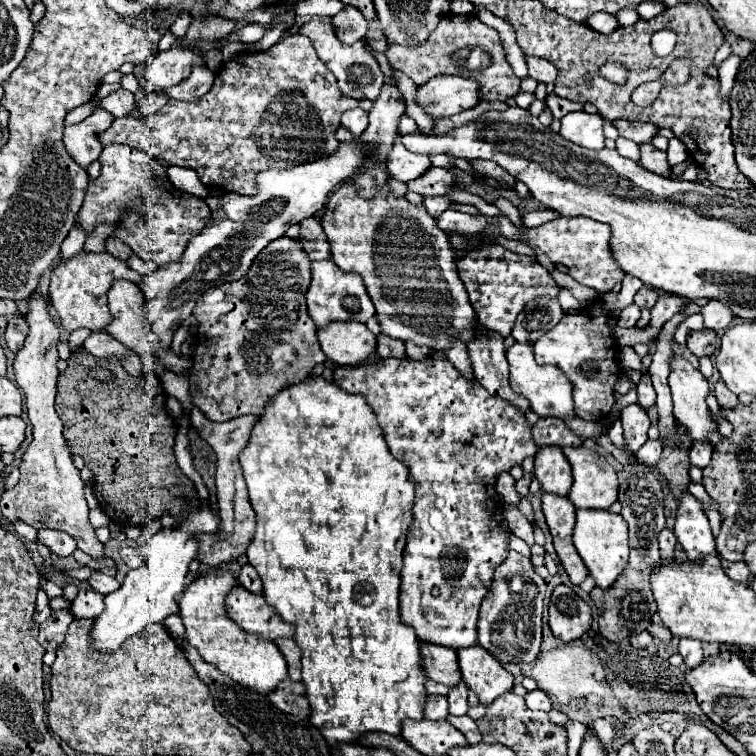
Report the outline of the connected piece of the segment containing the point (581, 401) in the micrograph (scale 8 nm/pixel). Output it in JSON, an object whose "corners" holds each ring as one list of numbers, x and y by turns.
{"corners":[[626,276,622,282,620,294,608,292,600,298,596,304,594,314,564,314,564,318,550,330,546,332,536,344,534,344,534,354,538,364,552,364,558,366,568,380,574,386,574,414,584,420,598,422,606,418,616,402,614,398,614,384,620,378,620,366,616,362,616,344,612,330,616,326,616,320,612,318,614,310,626,308,632,304,634,294,642,288,642,282,634,276]]}

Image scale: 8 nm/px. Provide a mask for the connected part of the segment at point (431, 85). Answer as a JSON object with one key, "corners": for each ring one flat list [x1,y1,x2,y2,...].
{"corners":[[436,76,418,88,418,104,432,120,474,108,480,102,480,84,464,76]]}

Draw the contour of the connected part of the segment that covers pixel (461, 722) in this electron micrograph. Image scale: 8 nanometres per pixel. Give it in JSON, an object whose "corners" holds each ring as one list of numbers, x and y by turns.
{"corners":[[448,716,448,722,450,722,452,726,456,726,456,728,466,736,468,744,476,744,476,742,482,740,476,722,474,722,470,716]]}

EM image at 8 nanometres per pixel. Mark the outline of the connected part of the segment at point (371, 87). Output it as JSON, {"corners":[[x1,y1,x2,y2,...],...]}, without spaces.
{"corners":[[314,18,310,20,308,24,304,24,300,30,300,34,308,36,318,52,318,58,326,64,326,68,336,76,338,80,338,86,340,90,350,96,350,98,356,98,356,100,362,100,362,98,368,98,368,100,376,100,378,98,378,92,382,88,382,82,384,82,384,74,378,66,378,62,374,60,374,56,364,48,362,42,356,42,352,46,344,46,336,34,334,34,334,28,332,24,328,22,322,22,320,18]]}

